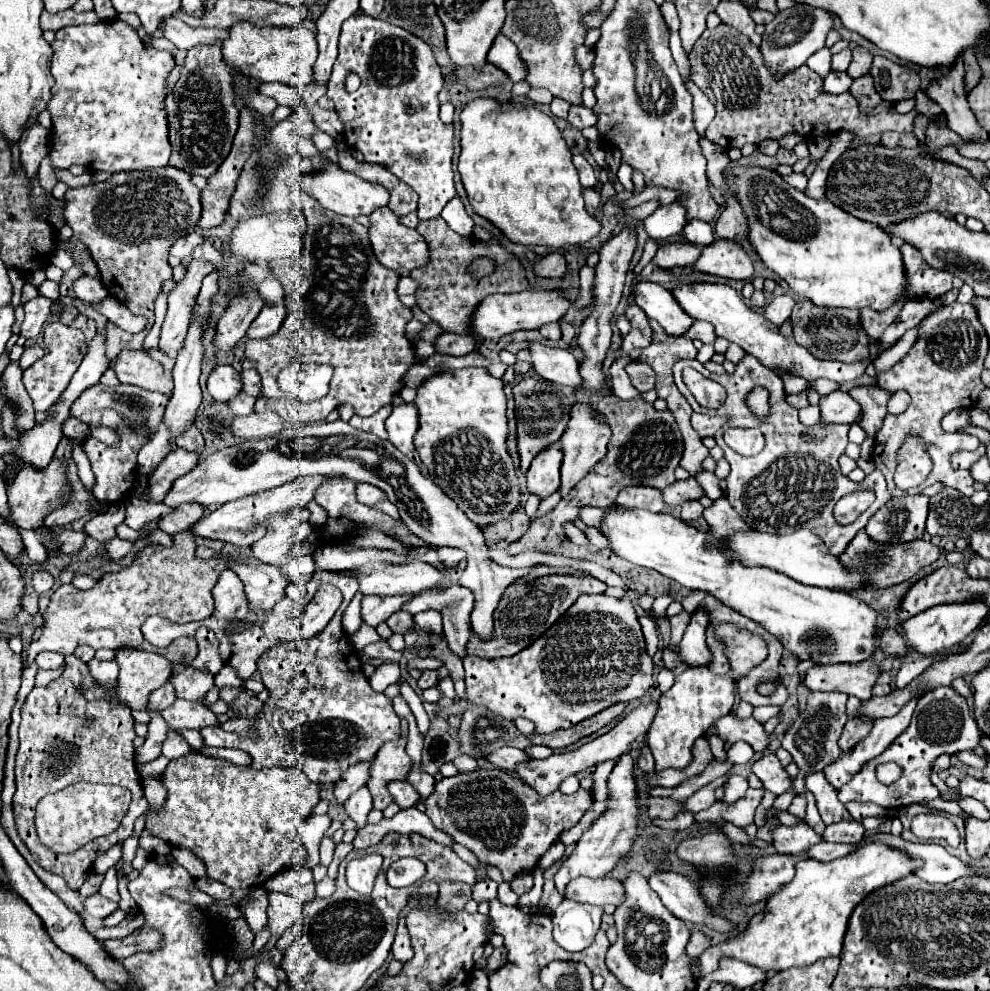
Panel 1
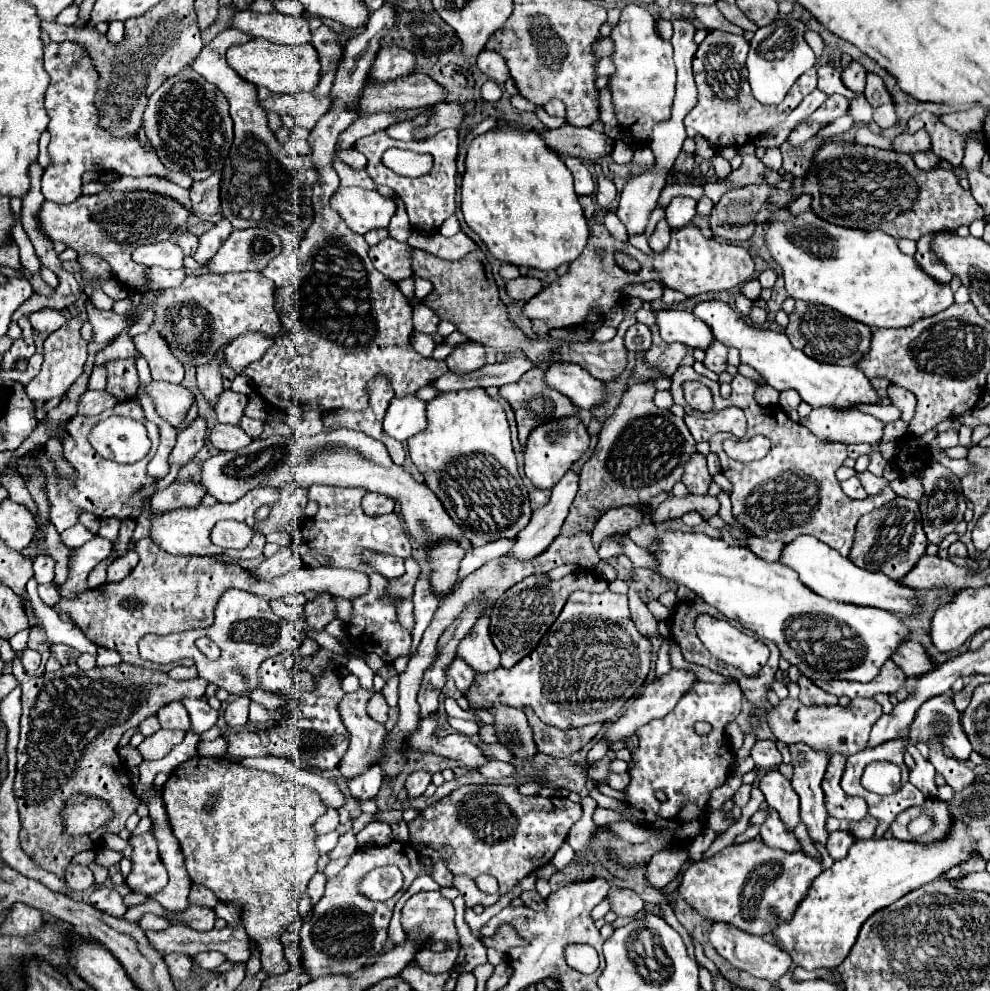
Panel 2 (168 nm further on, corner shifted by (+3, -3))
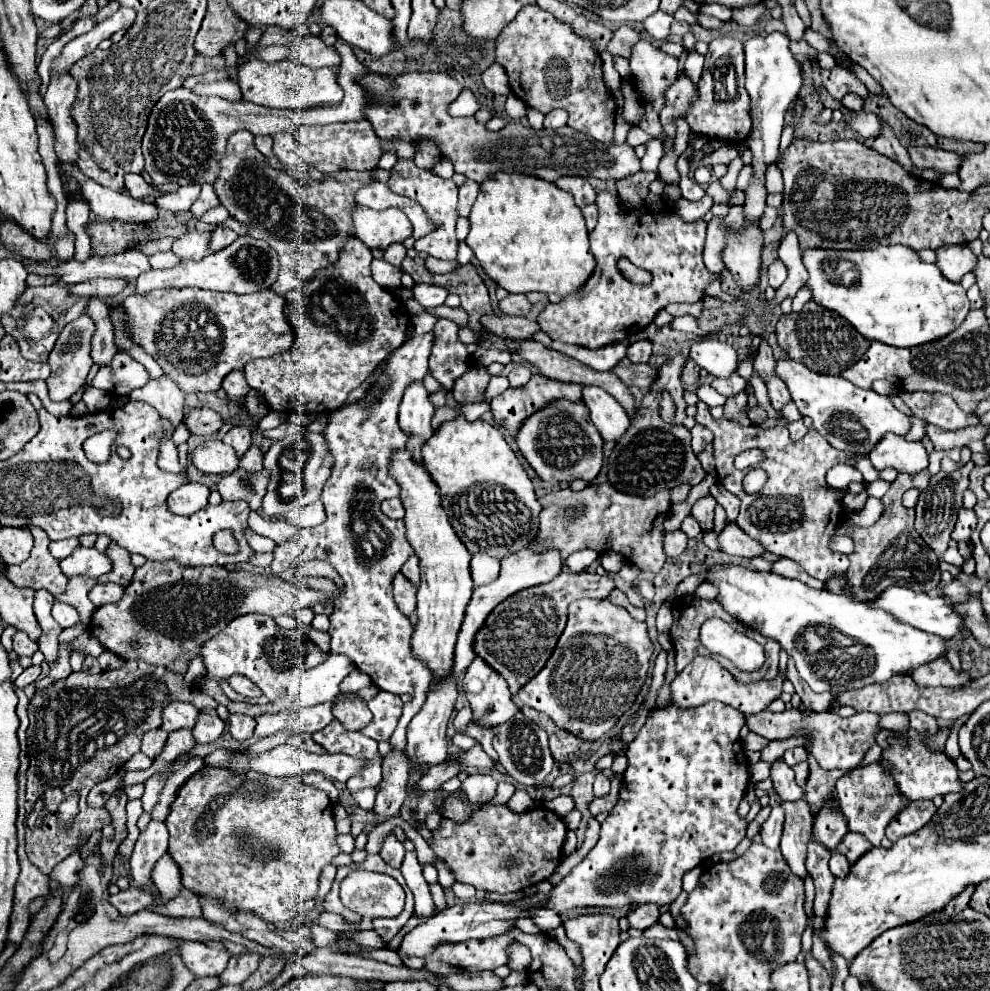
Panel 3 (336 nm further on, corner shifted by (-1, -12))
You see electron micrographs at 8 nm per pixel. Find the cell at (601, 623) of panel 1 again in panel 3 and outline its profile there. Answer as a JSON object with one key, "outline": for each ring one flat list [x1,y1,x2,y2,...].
{"outline":[[610,599,572,601,568,607,566,629,560,635,552,657,538,675,534,675,524,687,520,687,512,701,516,701,516,707,520,709,532,707,536,711,546,713,554,721,554,725,568,733,574,733,580,739,600,739,618,723,626,709,634,705,646,681,652,651,654,649,646,633,646,623,638,623,636,619,632,619,632,615,624,607,614,605]]}

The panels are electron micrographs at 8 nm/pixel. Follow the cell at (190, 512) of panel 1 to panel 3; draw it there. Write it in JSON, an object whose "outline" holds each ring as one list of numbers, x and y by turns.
{"outline":[[186,483,168,495,168,509,178,515,192,515,208,505,210,489,202,483]]}

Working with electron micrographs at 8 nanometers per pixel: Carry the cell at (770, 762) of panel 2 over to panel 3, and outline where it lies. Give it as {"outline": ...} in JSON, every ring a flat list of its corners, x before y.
{"outline":[[776,761,776,765,772,765,770,779,774,781,774,789,780,795,780,799,798,801,804,797,804,789,796,785,794,771,784,761]]}

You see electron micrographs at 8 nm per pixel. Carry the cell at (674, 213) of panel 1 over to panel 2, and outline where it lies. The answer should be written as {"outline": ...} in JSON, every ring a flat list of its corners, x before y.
{"outline":[[684,196,672,198,666,208,668,224,672,228,680,228,680,226,692,222,696,216,696,204,698,204,698,200,694,200,694,198,684,198]]}

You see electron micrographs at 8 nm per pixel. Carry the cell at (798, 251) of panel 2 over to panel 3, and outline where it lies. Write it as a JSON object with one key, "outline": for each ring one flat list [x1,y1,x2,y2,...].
{"outline":[[880,245,878,249,864,251,808,249,802,251,802,259,810,273,806,287,812,291,812,301,842,315,860,335,872,341,882,341,894,347,922,345,954,331,970,311,966,291,958,283,948,281,934,263,920,261,916,251,904,245]]}

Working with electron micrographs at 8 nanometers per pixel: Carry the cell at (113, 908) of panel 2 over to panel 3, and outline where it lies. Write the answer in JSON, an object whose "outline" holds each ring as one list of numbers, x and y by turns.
{"outline":[[130,887,126,891,120,891,118,895,110,895,108,901,120,911,120,915,128,917,128,915,134,915,134,913,146,909,148,905,152,905,154,903,154,895,150,891,144,891,144,889,138,889,138,887]]}

